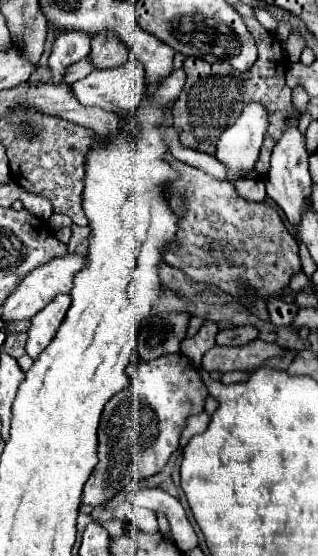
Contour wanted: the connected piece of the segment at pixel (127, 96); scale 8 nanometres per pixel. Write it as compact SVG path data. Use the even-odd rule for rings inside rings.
M130 56L130 60L126 64L122 64L122 68L92 72L86 78L72 84L72 92L80 104L96 106L96 108L102 108L108 112L116 112L120 108L122 108L122 112L134 112L144 98L144 90L146 90L144 88L144 66L134 56Z

